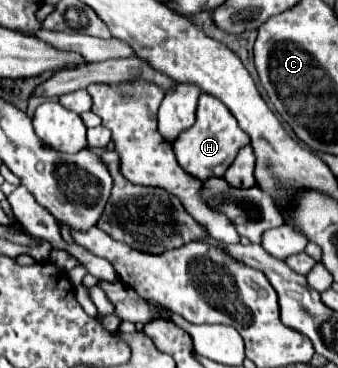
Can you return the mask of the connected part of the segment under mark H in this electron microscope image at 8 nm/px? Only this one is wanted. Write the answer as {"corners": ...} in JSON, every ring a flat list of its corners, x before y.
{"corners":[[202,93,198,99,196,123,190,129,182,131,182,135,178,135,172,147,180,167,202,181,202,179,210,179,210,175,224,175,224,171,234,161,238,149,244,147,246,143,250,143,248,135,242,133,234,115,230,115,224,103,220,103,216,97,208,93]]}

